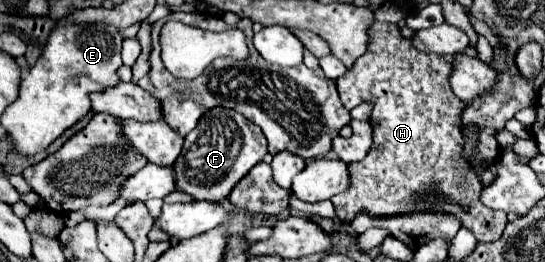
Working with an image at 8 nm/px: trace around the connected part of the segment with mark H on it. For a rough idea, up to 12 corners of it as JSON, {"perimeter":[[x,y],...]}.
{"perimeter":[[373,22],[337,78],[373,104],[373,146],[333,196],[341,222],[439,210],[477,242],[507,213],[461,160],[453,56]]}

